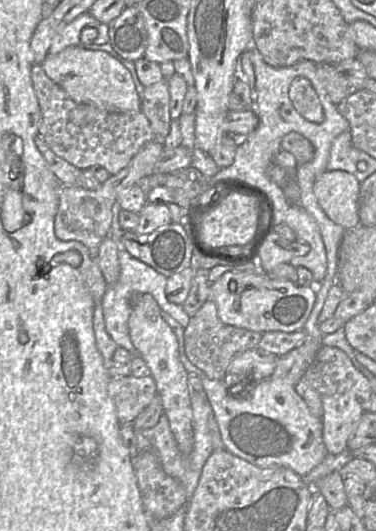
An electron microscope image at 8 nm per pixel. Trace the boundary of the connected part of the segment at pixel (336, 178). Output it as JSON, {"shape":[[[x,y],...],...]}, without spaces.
{"shape":[[[327,170],[317,176],[313,191],[318,204],[332,221],[346,229],[360,224],[360,182],[353,174]]]}

